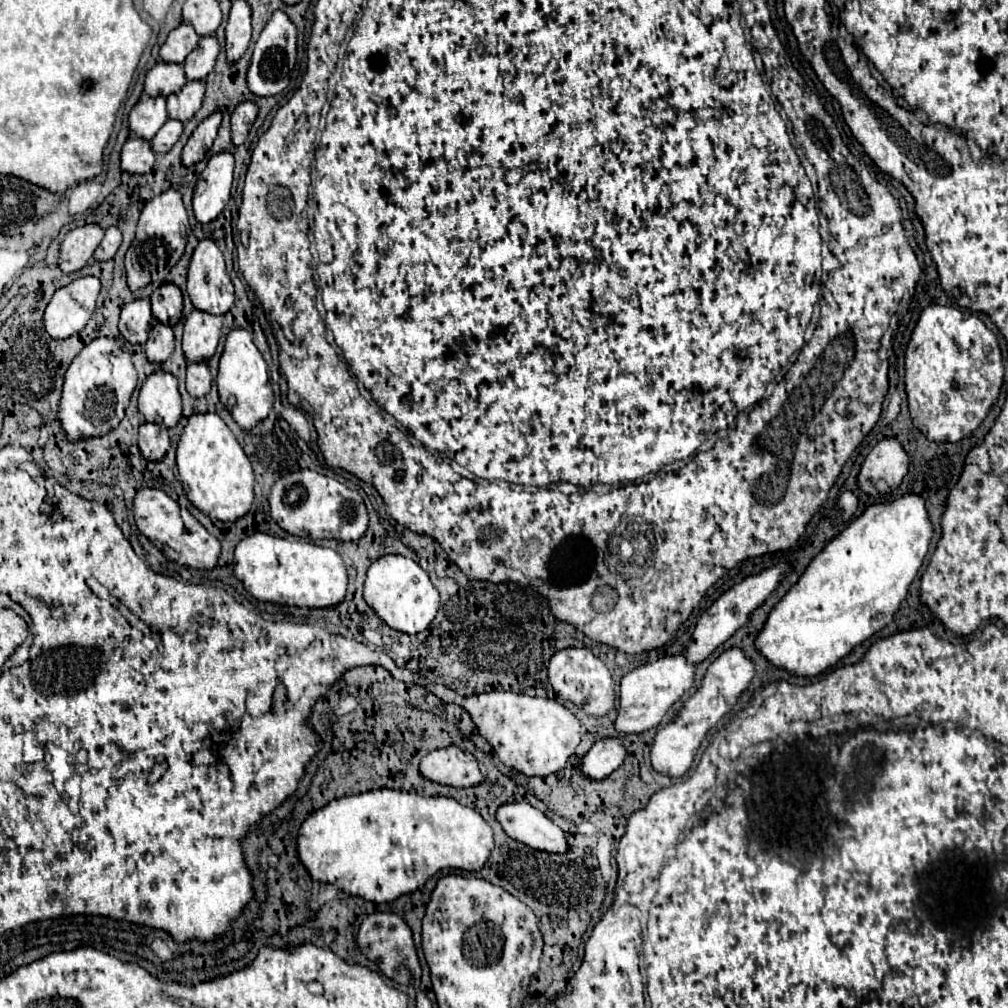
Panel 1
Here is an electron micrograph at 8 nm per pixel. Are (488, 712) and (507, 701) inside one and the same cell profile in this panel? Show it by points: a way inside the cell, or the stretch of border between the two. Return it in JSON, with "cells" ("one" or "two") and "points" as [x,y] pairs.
{"cells":"one","points":[[490,707]]}

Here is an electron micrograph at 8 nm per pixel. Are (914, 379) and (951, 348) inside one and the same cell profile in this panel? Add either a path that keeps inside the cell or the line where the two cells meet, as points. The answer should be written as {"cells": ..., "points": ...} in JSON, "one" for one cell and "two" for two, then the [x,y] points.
{"cells":"one","points":[[945,374]]}

